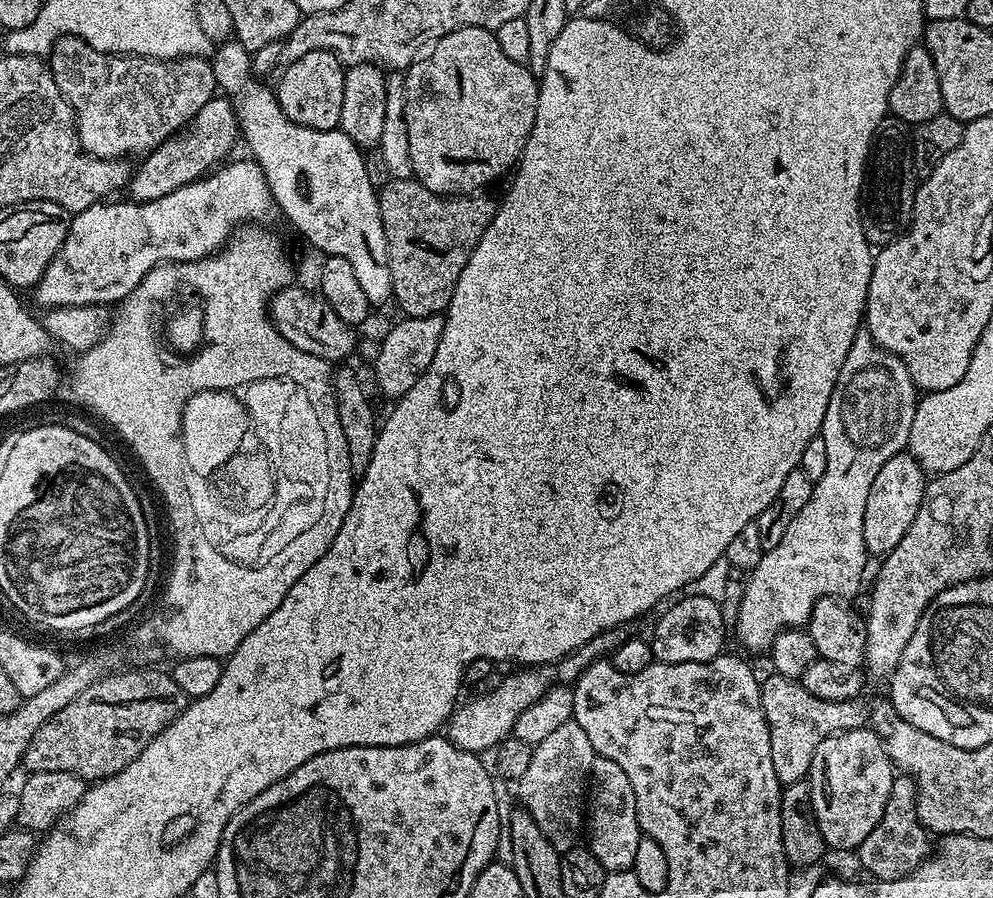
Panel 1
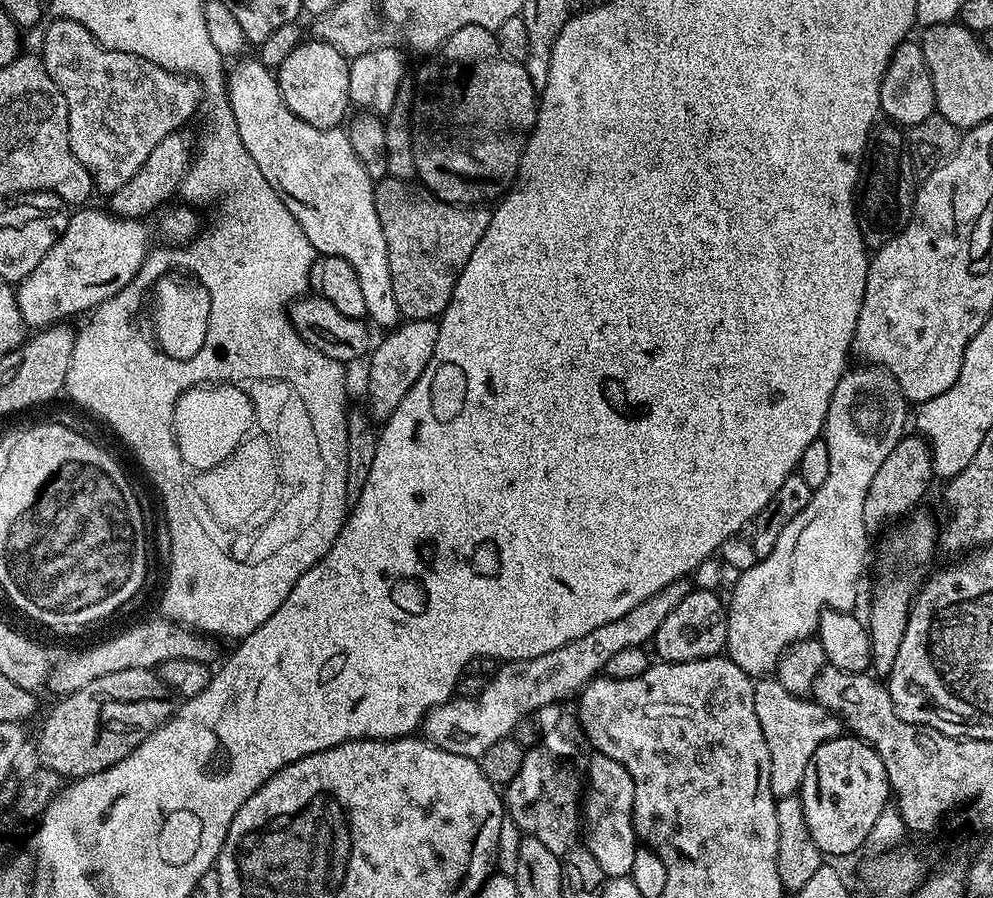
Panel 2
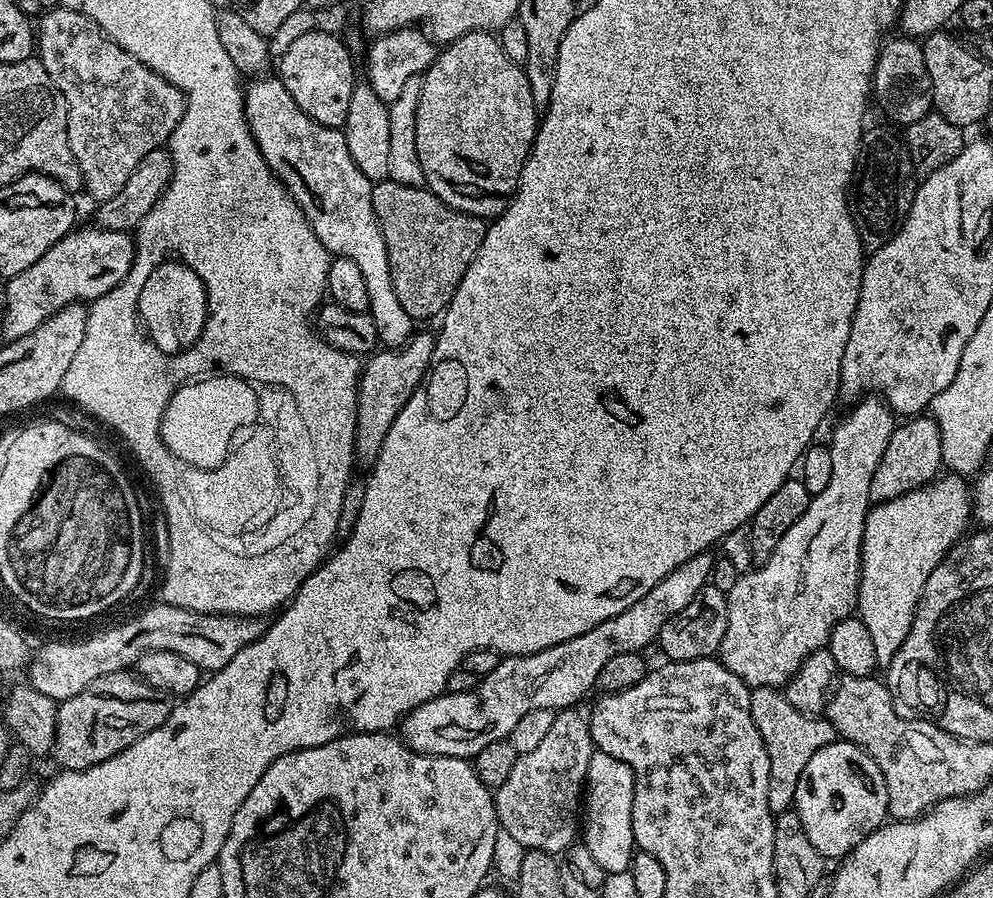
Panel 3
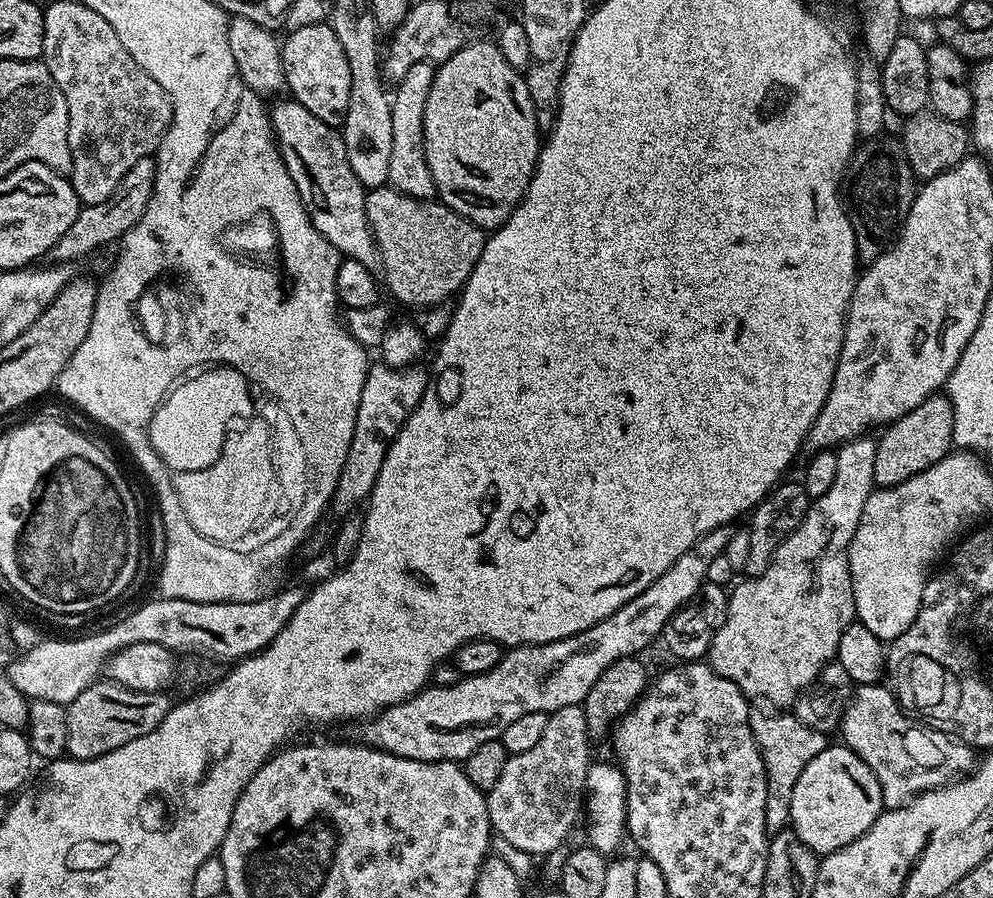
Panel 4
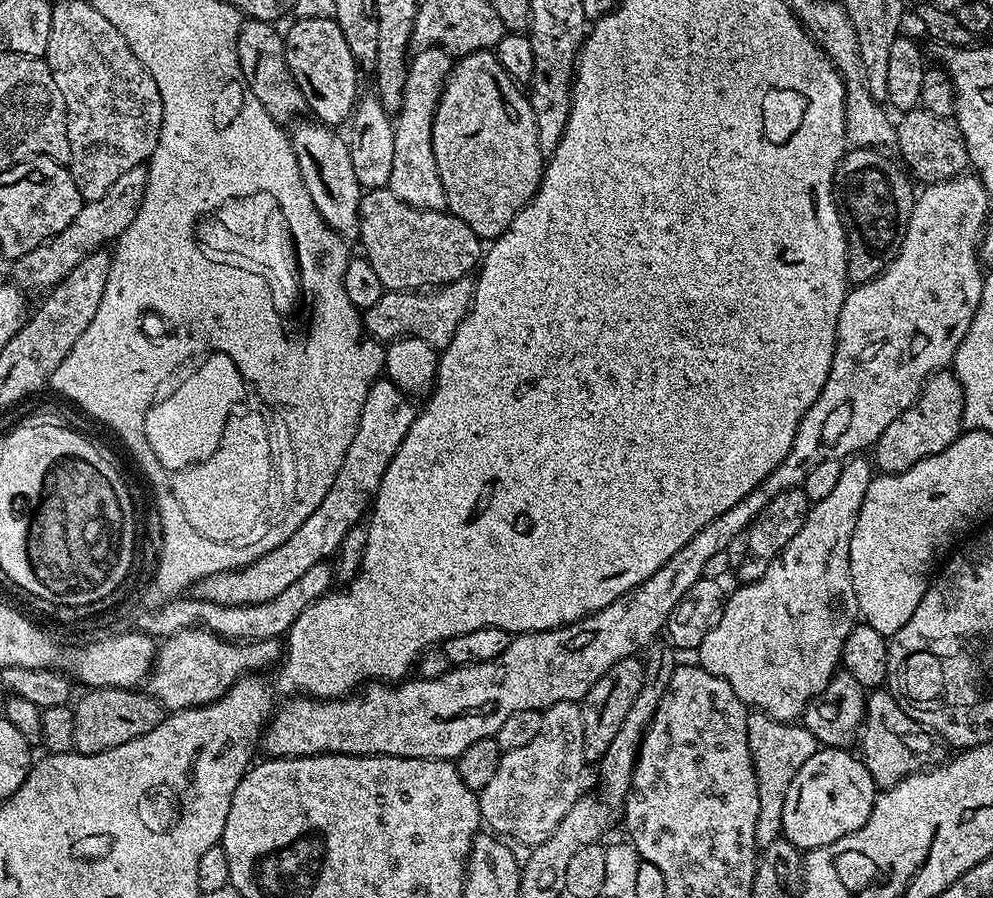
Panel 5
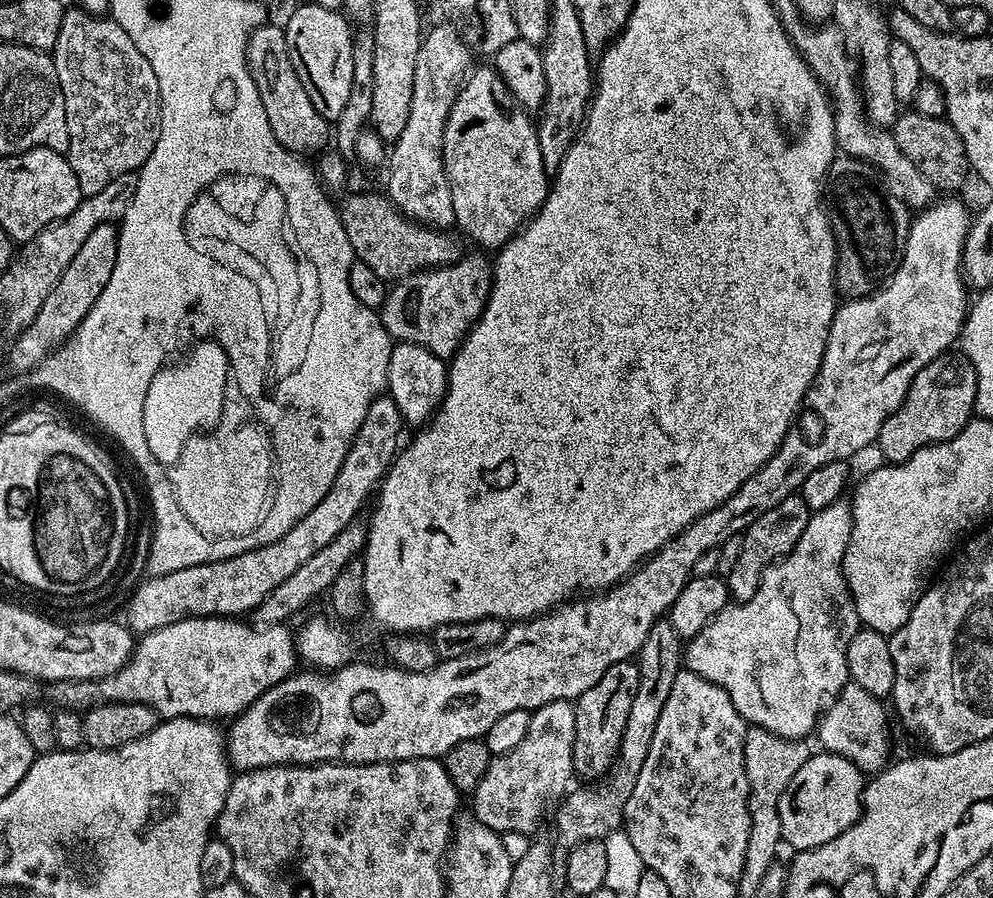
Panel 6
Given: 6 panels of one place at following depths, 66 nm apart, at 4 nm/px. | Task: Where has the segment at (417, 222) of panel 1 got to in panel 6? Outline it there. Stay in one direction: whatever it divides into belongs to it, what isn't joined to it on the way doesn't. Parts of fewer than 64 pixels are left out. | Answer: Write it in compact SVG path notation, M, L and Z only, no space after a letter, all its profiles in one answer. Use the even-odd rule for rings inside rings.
M356 192L345 198L338 211L352 243L355 259L366 262L366 266L370 266L370 270L385 282L400 282L425 268L453 264L462 255L459 242L448 236L452 234L409 220L387 195Z

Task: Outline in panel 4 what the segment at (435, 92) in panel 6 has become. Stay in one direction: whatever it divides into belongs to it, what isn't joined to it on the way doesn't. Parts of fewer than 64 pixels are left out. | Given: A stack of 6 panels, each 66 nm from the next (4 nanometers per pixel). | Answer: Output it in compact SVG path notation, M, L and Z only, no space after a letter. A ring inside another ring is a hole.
M431 63L410 66L410 70L395 85L396 93L391 93L392 113L390 123L394 133L394 143L390 145L390 174L388 184L402 194L419 200L431 200L436 196L434 178L426 162L424 149L424 111L426 98L430 98L432 79L436 77L436 68Z

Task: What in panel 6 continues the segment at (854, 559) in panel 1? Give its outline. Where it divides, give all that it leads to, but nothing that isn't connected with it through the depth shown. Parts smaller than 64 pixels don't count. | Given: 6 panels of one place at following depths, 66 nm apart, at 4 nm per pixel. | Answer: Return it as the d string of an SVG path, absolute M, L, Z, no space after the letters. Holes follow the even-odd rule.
M843 499L834 501L833 504L826 506L820 512L812 512L808 517L806 526L800 532L800 537L794 546L794 550L791 554L785 556L784 559L778 560L775 564L769 566L762 578L762 582L758 586L758 591L754 594L754 598L728 603L697 636L691 637L687 641L686 647L682 652L682 660L686 665L687 671L714 682L714 686L722 686L722 690L726 690L726 694L730 694L730 702L734 702L734 710L738 710L738 714L742 714L742 718L749 725L765 728L782 738L804 740L808 738L811 732L813 735L817 731L826 702L835 700L836 695L850 682L846 650L850 646L850 638L854 638L854 634L859 632L862 627L860 615L854 606L848 583L844 577L844 551L848 545L851 529L852 506L851 503L845 502Z

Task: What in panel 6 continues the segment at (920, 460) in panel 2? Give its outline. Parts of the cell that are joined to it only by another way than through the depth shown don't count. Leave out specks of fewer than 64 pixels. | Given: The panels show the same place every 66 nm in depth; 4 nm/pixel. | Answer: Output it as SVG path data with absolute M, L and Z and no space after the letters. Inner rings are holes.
M945 354L934 358L914 378L906 398L882 422L876 444L889 464L900 464L927 444L946 442L954 438L973 419L976 407L976 371L968 357L963 354Z

